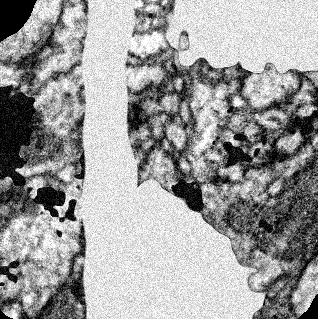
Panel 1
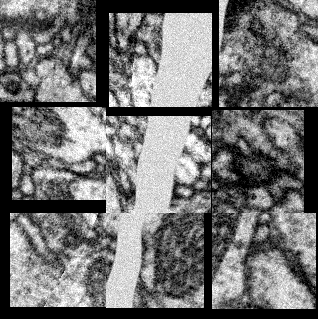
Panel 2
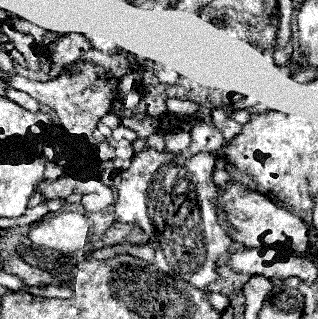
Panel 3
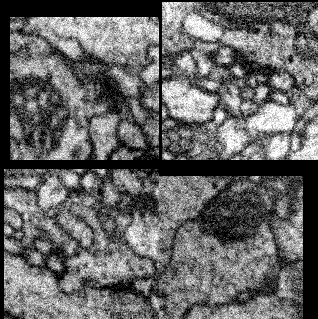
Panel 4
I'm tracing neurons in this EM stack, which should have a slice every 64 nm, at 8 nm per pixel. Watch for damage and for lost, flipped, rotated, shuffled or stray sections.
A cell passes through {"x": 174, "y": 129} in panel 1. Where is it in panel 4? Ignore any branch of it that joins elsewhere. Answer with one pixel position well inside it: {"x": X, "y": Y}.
{"x": 280, "y": 144}

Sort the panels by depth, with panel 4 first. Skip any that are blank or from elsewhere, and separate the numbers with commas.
4, 1, 2, 3

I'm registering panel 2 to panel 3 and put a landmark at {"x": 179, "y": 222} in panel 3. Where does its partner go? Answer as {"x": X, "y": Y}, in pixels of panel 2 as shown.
{"x": 191, "y": 248}

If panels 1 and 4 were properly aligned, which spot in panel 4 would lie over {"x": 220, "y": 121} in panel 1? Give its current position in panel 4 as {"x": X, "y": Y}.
{"x": 247, "y": 115}

